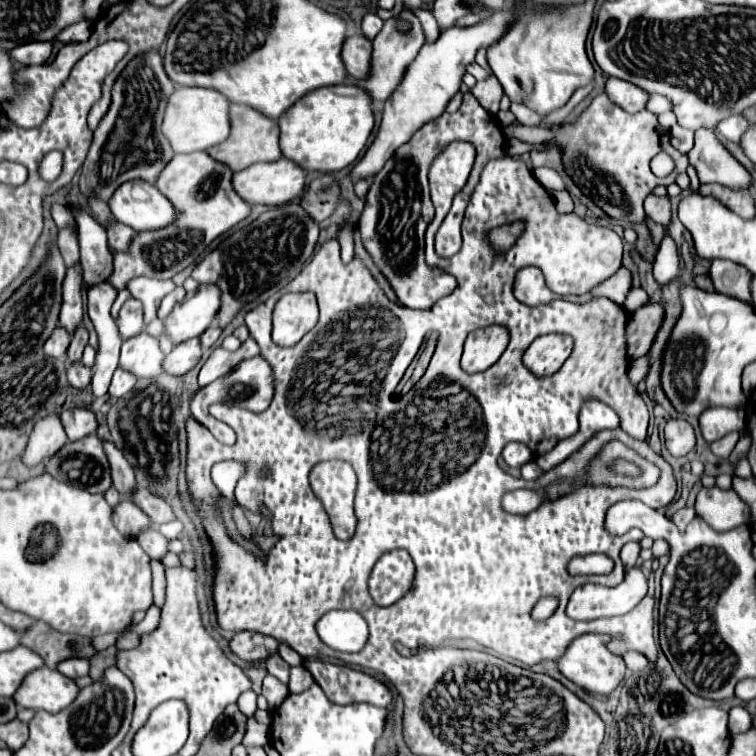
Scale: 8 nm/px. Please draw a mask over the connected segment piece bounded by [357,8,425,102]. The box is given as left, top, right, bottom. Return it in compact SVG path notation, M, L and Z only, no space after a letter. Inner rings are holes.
M405 8L401 14L397 14L395 18L389 18L385 24L383 24L383 30L375 36L373 40L373 58L371 58L371 76L363 82L357 82L357 86L365 88L373 102L385 102L387 96L391 96L391 92L399 86L407 66L415 60L419 48L423 46L425 42L425 34L423 34L423 26L419 22L419 18L409 10ZM403 22L403 30L399 28Z

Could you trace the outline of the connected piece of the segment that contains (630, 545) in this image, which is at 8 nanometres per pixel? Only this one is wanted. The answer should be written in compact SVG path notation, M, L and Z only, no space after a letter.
M627 542L621 550L621 562L623 562L625 570L635 566L637 558L639 558L639 542Z

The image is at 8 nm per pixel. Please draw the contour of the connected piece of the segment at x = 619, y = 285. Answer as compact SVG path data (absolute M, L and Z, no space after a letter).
M619 268L611 278L607 278L603 284L599 284L597 288L593 288L591 292L587 292L589 298L609 298L613 302L625 302L627 294L629 294L629 286L631 286L631 274L625 268Z

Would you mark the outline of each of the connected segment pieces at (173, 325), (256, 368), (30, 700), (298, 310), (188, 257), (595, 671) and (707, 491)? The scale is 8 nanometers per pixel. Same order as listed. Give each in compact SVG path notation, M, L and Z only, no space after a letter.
M201 284L199 290L191 294L191 298L179 302L165 318L165 334L169 336L171 344L201 336L219 310L221 292L217 286Z
M259 356L259 358L251 358L251 360L243 360L237 364L237 368L233 372L229 372L227 376L211 382L209 386L201 388L193 400L191 400L191 414L193 418L203 424L207 428L209 420L212 416L207 412L207 406L211 402L233 402L235 406L241 406L241 408L247 408L247 410L253 410L253 412L263 412L269 408L271 404L271 398L275 394L275 382L273 382L273 370L271 366Z
M43 666L27 674L19 690L13 694L13 700L21 708L47 710L51 714L57 714L59 710L65 710L77 698L77 694L79 688L75 680Z
M313 292L285 294L275 306L272 339L279 346L295 346L317 324L319 310Z
M207 152L175 154L157 178L155 186L167 194L167 198L183 216L177 224L165 230L137 234L129 246L129 254L117 252L113 257L113 272L107 282L117 290L122 290L135 276L157 280L173 278L177 272L193 264L217 236L245 220L251 214L251 206L243 202L239 194L235 194L235 188L231 186L233 174L235 172L229 166L215 162L215 158L211 158Z
M581 634L579 638L575 638L571 642L571 646L567 646L563 656L557 660L559 672L591 694L613 692L625 676L625 662L621 656L607 650L607 642L609 642L609 636L605 636L605 634Z
M717 486L703 488L697 494L695 512L719 532L731 530L733 526L749 524L751 520L747 504L735 494L735 490L721 490Z

